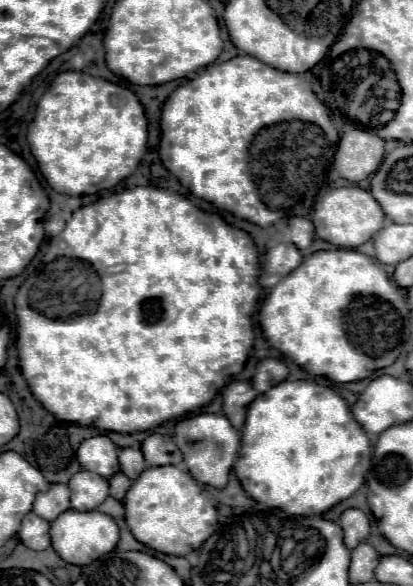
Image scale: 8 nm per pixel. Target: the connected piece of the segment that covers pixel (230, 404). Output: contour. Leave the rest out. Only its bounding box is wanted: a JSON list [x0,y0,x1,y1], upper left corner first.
[223,381,257,431]

